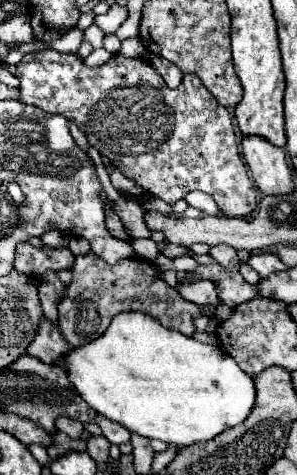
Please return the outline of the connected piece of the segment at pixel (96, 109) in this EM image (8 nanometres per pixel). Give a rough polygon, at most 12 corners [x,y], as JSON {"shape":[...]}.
{"shape":[[42,50],[22,102],[172,206],[256,208],[230,114],[144,58]]}

